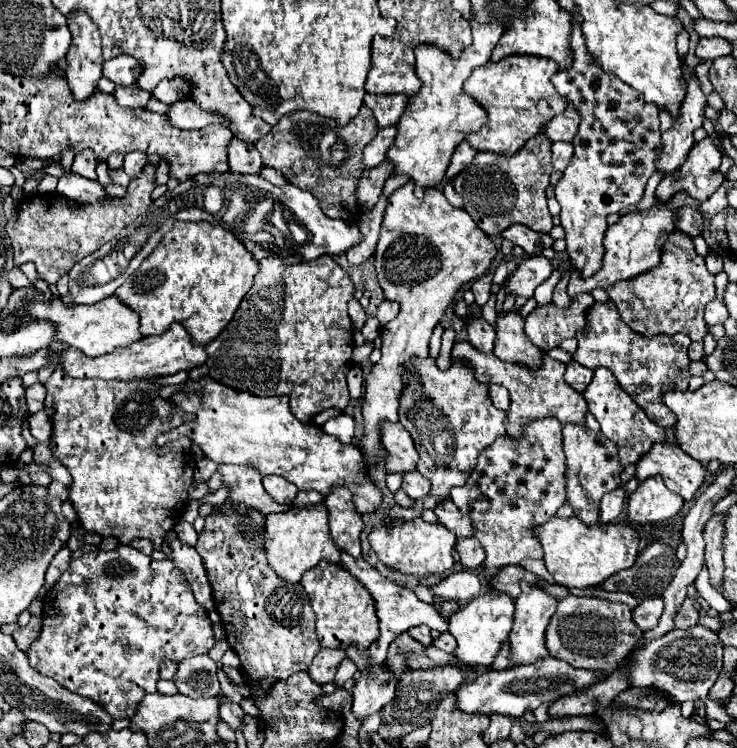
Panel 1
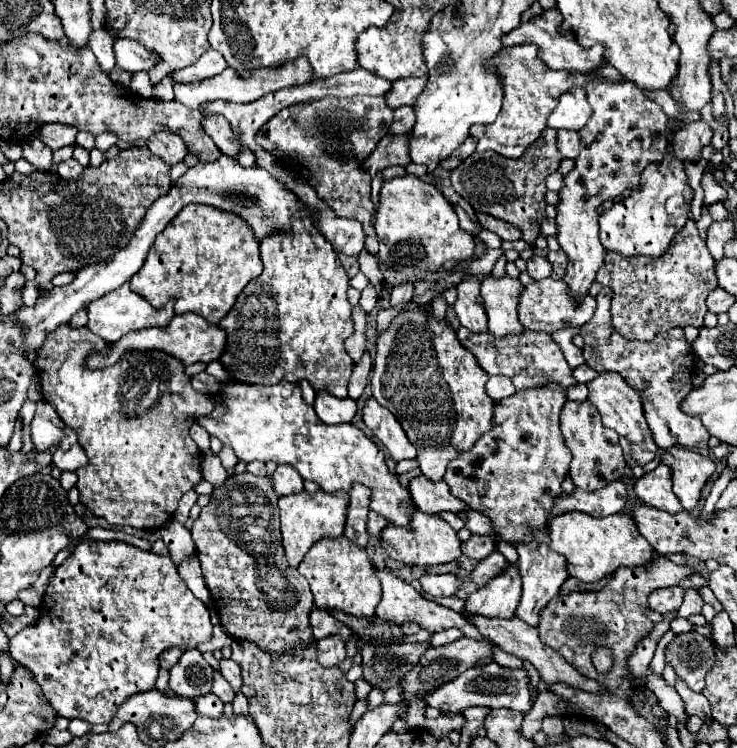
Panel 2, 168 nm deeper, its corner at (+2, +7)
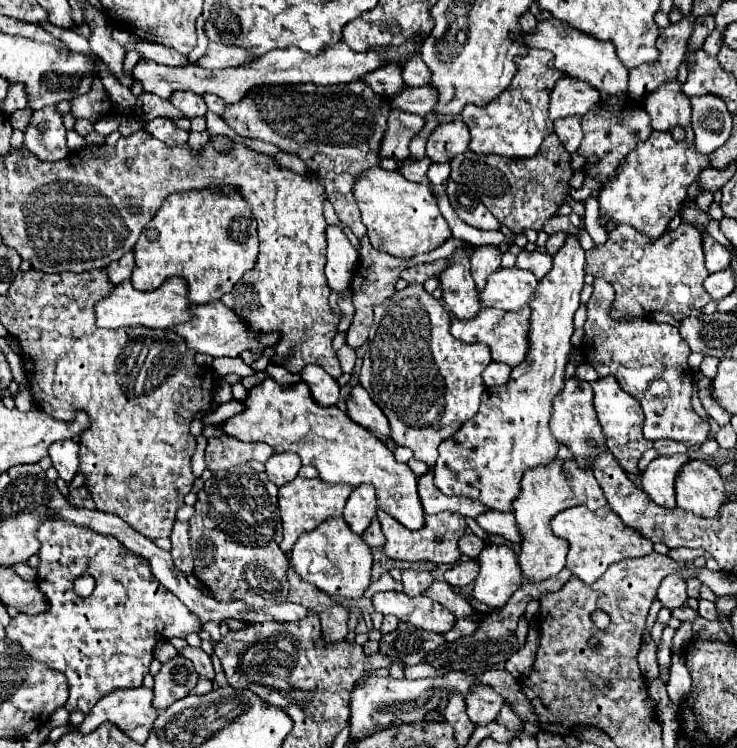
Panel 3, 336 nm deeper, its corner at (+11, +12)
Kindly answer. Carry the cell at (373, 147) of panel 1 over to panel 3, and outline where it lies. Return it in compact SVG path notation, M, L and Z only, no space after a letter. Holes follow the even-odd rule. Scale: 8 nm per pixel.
M430 84L420 88L406 88L392 98L392 106L418 116L428 116L436 106L436 88L432 88Z

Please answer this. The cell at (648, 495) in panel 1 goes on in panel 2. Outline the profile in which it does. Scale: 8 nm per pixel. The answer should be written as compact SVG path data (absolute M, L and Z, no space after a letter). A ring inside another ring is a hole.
M659 465L651 473L639 477L633 485L633 491L643 505L669 513L683 511L681 503L677 501L677 495L671 491L671 471L667 465Z

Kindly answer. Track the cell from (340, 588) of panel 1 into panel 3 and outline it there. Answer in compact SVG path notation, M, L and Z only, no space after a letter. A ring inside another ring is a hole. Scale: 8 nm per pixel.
M340 516L340 518L324 520L318 528L304 534L294 544L292 566L302 580L314 584L328 596L360 598L370 586L372 552L370 552L370 546L358 534L354 534L348 528L346 520Z

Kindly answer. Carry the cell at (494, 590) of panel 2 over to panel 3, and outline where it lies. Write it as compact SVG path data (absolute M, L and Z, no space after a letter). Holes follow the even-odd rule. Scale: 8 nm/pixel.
M488 544L478 556L480 572L474 580L474 598L490 608L502 608L522 586L516 554L506 544Z

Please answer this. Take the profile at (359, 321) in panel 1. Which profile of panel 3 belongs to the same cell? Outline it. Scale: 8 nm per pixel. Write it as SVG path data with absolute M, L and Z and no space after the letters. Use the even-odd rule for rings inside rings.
M344 344L344 346L338 350L338 360L340 360L342 372L352 374L352 368L354 368L354 362L356 362L356 350L352 350L348 344Z

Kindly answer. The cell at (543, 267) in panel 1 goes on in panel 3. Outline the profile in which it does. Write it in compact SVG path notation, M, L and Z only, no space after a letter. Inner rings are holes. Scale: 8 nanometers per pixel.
M522 250L518 254L518 260L516 260L516 268L524 268L524 270L530 270L538 280L542 280L548 270L552 268L552 256L544 254L544 252L528 252L528 250Z

